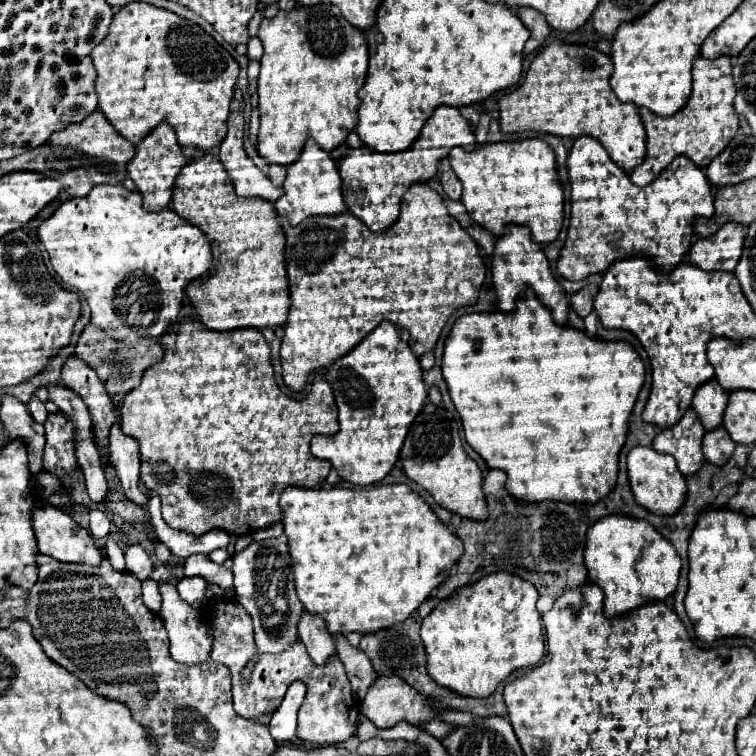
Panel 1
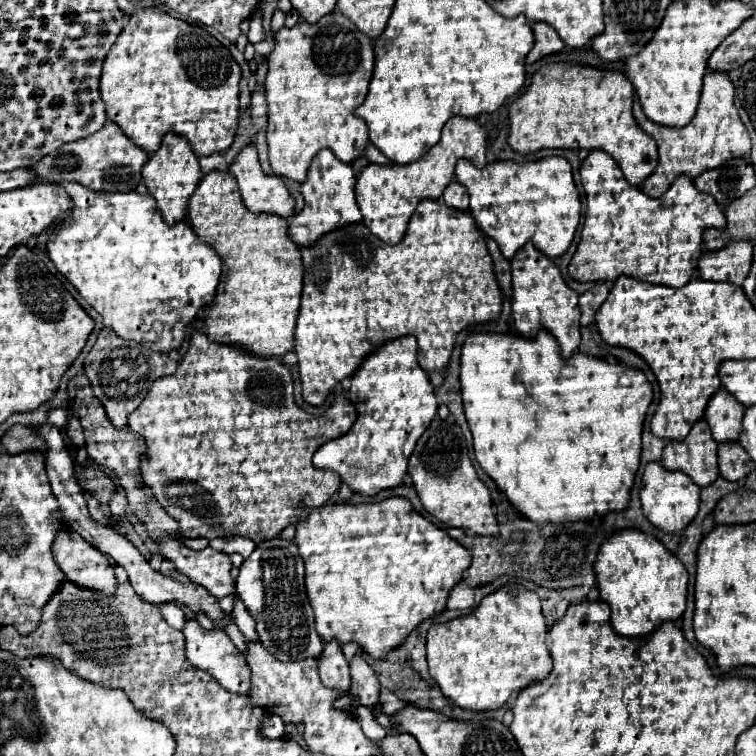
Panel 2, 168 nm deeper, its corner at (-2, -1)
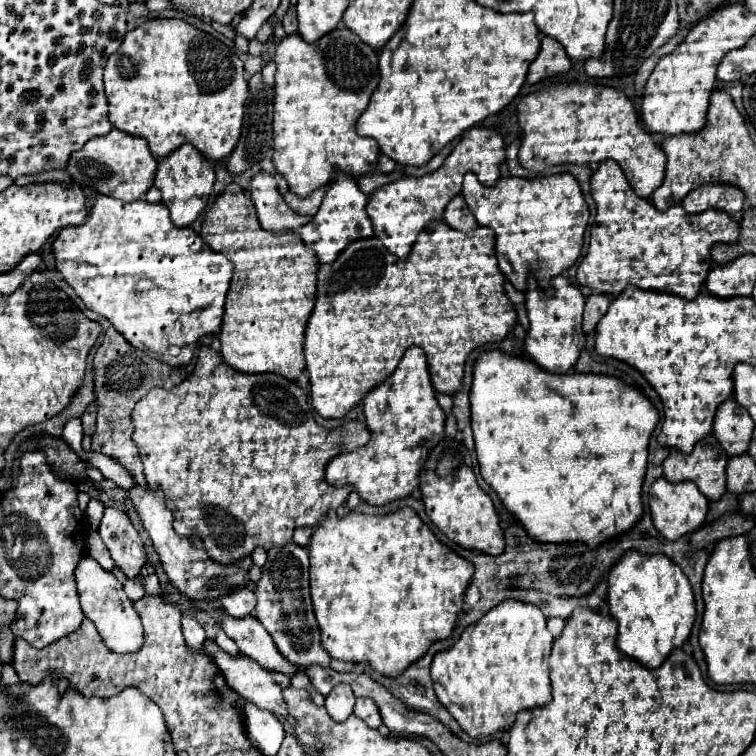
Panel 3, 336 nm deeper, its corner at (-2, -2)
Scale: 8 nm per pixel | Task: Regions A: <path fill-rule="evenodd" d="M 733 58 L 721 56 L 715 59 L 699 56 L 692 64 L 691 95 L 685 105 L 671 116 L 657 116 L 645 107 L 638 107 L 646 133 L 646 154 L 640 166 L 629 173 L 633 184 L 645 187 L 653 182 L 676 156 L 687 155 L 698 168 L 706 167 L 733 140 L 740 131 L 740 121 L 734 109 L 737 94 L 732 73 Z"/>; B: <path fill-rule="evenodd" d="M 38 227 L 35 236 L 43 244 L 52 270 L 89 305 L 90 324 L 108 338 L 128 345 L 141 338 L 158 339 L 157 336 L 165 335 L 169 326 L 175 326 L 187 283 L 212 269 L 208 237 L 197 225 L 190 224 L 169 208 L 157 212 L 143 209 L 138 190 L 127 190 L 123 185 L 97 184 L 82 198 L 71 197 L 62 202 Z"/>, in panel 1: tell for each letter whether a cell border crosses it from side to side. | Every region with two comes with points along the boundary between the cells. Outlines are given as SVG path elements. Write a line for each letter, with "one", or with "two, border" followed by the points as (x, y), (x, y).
A: one
B: one

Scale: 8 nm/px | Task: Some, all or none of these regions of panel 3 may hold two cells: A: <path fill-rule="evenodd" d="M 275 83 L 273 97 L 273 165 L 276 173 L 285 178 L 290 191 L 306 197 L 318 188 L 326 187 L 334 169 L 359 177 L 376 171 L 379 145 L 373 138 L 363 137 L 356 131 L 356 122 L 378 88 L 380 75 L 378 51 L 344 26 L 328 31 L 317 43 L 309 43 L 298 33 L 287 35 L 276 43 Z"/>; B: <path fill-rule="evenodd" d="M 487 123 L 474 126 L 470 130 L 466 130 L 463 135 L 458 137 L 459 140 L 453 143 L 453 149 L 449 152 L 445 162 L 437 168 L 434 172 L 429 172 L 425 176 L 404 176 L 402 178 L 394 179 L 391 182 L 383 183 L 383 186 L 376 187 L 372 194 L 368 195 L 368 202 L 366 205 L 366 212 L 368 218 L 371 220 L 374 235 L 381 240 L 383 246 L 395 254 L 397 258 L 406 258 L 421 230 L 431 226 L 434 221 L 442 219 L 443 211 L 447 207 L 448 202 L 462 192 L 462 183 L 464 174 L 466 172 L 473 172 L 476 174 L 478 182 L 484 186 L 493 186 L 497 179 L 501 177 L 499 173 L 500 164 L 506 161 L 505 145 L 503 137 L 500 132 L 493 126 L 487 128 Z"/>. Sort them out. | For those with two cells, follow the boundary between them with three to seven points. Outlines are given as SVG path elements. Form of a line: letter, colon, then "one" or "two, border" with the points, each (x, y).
A: one
B: one

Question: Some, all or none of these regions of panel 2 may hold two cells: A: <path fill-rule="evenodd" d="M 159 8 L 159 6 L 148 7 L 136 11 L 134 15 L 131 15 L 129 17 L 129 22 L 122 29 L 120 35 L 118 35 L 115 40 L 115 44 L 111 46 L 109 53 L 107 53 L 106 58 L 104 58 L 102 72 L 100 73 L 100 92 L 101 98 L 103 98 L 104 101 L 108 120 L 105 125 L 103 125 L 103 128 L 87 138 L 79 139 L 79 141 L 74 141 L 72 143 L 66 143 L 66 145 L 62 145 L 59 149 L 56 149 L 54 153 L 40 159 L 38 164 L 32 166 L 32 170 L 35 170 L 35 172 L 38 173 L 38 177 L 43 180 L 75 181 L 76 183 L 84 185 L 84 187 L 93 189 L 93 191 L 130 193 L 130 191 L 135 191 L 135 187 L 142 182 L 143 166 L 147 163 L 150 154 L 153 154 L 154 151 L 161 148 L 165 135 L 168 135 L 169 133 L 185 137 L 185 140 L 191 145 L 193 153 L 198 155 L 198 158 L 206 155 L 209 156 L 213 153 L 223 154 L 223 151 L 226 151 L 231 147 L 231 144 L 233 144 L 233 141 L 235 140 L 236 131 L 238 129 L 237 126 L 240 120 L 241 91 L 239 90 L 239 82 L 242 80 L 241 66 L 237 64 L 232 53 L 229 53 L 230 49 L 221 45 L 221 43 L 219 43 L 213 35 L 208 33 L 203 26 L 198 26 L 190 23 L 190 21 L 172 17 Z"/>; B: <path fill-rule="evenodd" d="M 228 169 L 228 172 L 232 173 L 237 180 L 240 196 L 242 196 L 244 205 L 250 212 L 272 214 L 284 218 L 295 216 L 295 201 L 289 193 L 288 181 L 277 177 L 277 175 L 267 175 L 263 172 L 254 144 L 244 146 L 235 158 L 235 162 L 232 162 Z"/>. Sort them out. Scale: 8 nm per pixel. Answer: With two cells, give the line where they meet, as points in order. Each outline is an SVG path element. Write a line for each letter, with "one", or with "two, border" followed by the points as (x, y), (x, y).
A: two, border (108, 120), (111, 120), (131, 140), (149, 154)
B: one

